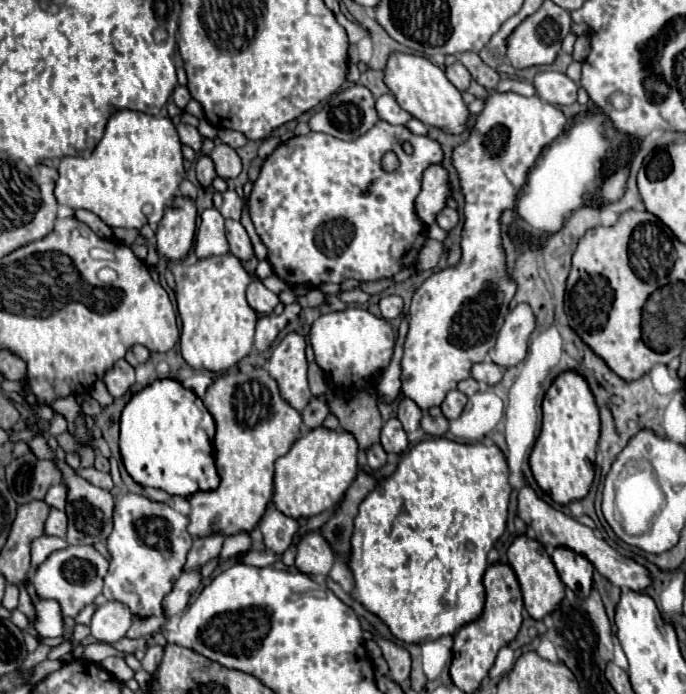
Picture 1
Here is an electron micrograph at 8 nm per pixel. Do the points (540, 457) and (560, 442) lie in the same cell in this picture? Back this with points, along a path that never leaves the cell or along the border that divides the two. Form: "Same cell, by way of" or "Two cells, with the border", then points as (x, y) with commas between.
Same cell, by way of (555, 455)

